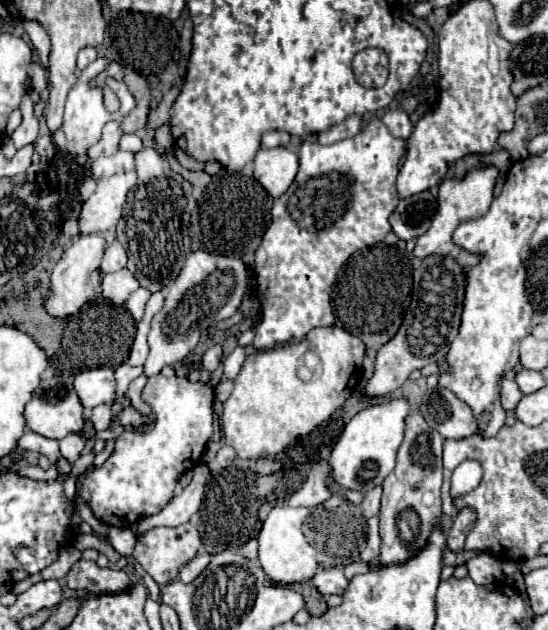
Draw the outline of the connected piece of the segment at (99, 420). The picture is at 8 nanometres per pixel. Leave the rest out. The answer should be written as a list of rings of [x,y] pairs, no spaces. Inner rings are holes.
[[[100,404],[92,410],[92,424],[94,424],[94,430],[100,432],[100,430],[106,430],[110,426],[110,418],[112,418],[112,406],[110,404]]]

